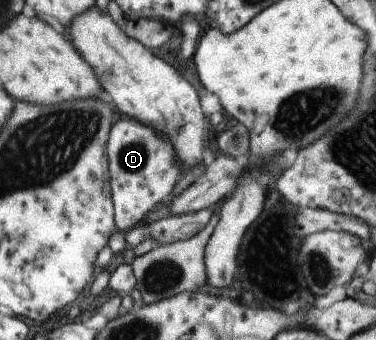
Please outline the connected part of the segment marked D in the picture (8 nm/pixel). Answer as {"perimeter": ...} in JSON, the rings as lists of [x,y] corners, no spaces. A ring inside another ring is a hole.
{"perimeter":[[[129,117],[115,123],[108,153],[117,227],[125,233],[145,224],[146,216],[153,211],[155,205],[171,197],[177,183],[185,177],[184,165],[180,164],[180,159],[176,156],[176,147],[163,132]]]}

